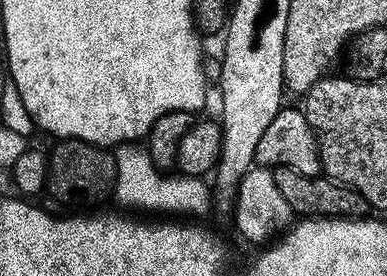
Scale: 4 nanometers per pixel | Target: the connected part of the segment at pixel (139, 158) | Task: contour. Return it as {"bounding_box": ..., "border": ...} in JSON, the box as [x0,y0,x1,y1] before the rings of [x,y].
{"bounding_box":[115,142,215,217],"border":[[[136,142],[123,143],[116,148],[117,186],[115,196],[122,203],[122,208],[138,207],[138,212],[166,211],[166,216],[173,217],[176,211],[205,211],[214,202],[215,195],[204,182],[204,178],[180,173],[166,173],[153,162],[148,150]]]}

